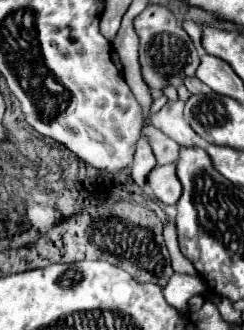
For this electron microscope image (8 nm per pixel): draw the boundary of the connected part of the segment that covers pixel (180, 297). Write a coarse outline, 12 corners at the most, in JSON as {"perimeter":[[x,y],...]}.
{"perimeter":[[174,274],[164,298],[180,314],[190,312],[188,300],[206,290],[202,278]]}

